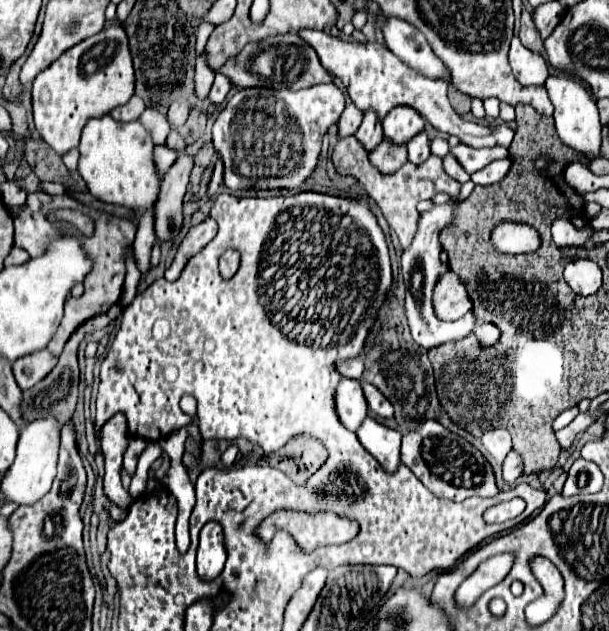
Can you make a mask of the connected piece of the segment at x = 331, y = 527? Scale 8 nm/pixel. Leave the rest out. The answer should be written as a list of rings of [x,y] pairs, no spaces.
[[[283,510],[283,512],[275,512],[266,518],[258,527],[257,534],[261,535],[261,538],[265,538],[265,542],[269,542],[269,536],[274,536],[278,530],[289,532],[295,539],[299,550],[305,549],[305,545],[309,545],[309,550],[305,550],[305,552],[313,552],[315,548],[321,548],[321,546],[343,544],[343,542],[353,540],[357,536],[359,526],[357,526],[357,522],[347,520],[345,516],[339,516],[333,512],[306,513]]]

